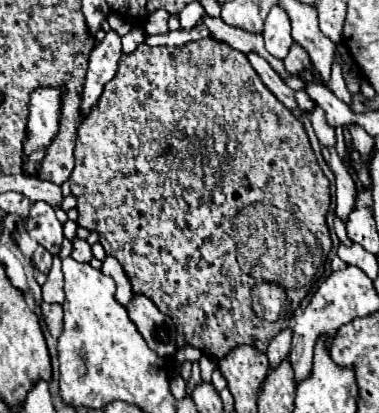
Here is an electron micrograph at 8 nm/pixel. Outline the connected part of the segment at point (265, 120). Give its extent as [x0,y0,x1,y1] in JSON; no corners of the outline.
[70,39,332,359]

